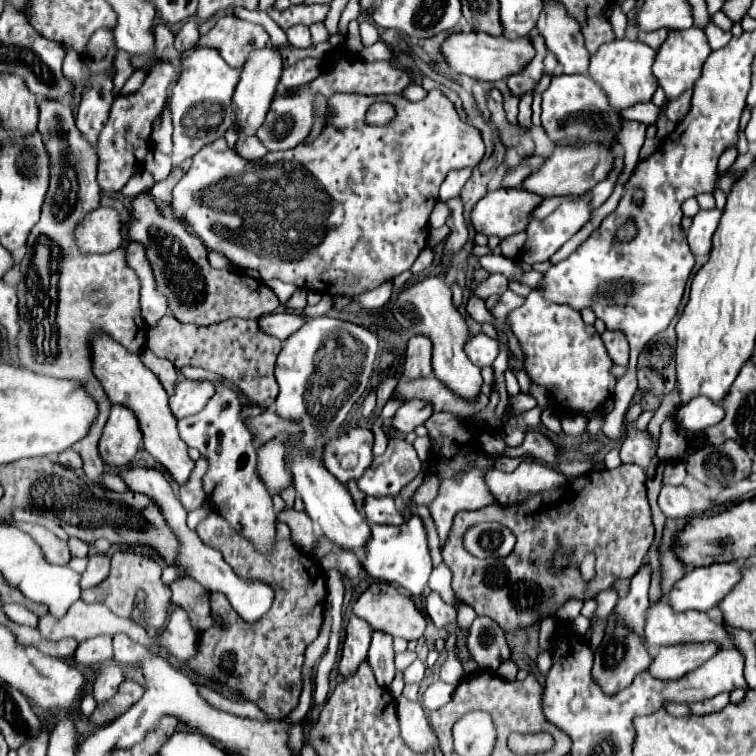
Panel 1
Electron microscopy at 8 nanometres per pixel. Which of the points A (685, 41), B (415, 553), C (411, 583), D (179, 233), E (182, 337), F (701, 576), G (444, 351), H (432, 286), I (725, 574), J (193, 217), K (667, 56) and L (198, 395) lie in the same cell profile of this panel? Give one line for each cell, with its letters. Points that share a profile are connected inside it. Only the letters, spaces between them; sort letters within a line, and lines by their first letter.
A K
B C
D
E
F I
G H
J
L

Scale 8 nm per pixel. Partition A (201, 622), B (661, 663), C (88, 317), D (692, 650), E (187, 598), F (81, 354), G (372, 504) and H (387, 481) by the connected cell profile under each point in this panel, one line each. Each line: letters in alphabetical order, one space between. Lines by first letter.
A E
B D
C F
G
H

